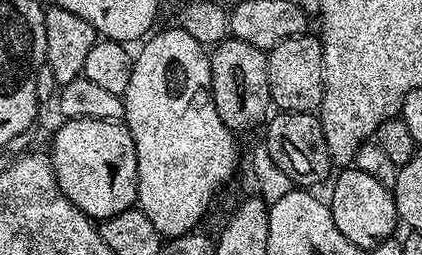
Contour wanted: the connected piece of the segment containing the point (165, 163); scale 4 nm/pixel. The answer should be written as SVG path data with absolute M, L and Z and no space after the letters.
M171 26L167 32L157 32L141 45L143 48L134 56L132 79L128 81L124 97L124 123L130 129L136 146L137 207L142 209L148 222L156 226L163 238L169 238L183 236L199 227L198 223L205 218L214 195L221 190L222 183L233 174L238 164L238 144L234 141L237 140L235 133L224 126L220 114L216 114L207 49L183 28Z

